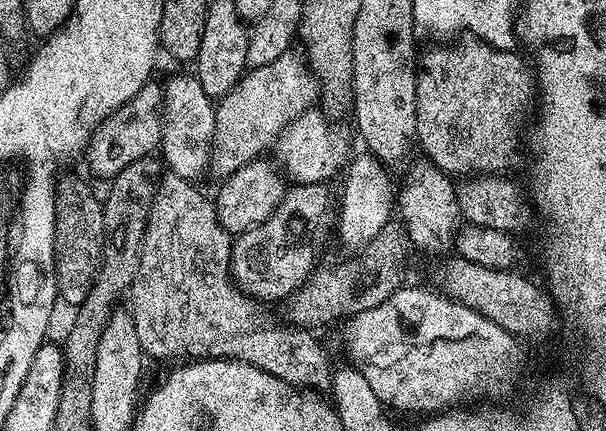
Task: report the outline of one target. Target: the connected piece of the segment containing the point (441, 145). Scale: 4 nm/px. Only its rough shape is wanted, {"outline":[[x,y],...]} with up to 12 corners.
{"outline":[[463,36],[421,54],[416,134],[451,178],[502,175],[536,73]]}

